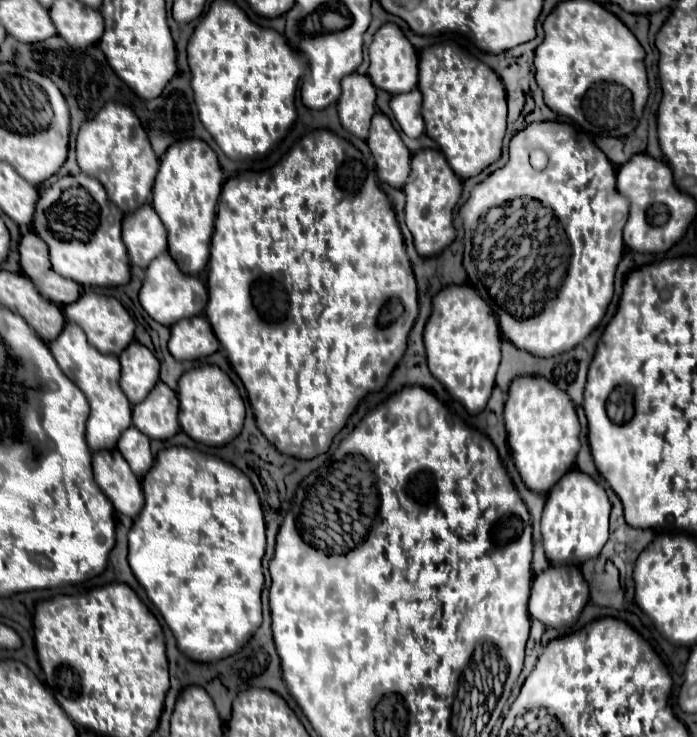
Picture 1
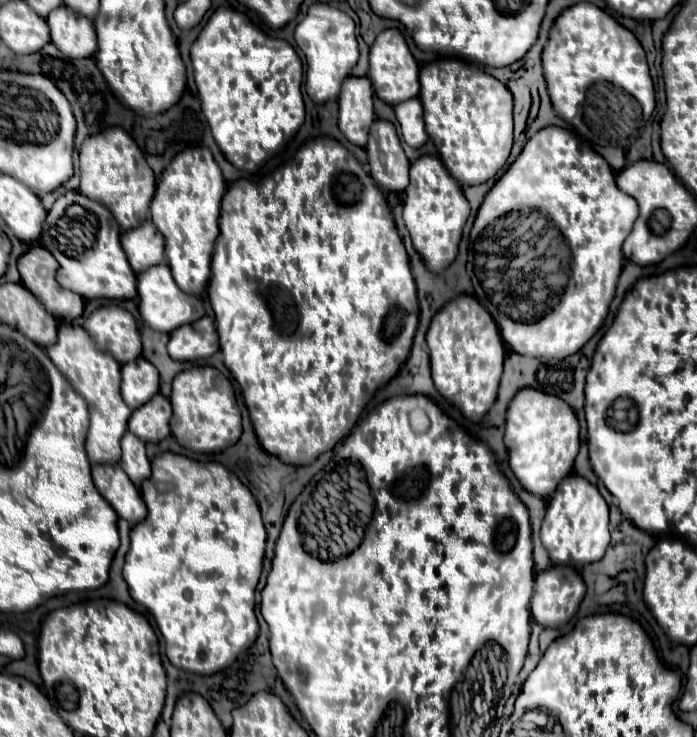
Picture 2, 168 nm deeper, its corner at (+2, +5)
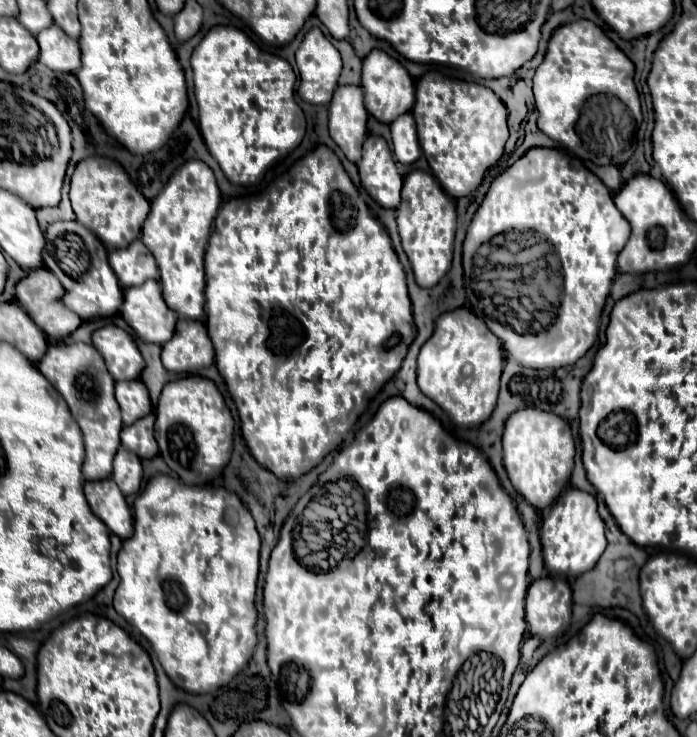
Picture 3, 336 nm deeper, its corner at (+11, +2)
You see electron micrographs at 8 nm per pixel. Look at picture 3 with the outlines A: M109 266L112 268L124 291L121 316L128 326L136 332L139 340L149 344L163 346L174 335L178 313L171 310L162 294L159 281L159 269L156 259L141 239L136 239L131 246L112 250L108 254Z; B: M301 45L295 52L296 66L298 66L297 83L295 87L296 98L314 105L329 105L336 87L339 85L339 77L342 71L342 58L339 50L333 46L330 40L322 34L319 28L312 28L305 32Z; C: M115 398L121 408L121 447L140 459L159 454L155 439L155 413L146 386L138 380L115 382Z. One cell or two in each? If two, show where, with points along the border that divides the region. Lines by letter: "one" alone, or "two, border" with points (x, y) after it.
A: two, border (158, 281), (156, 279), (146, 279), (140, 285), (128, 286), (123, 289)
B: one
C: two, border (153, 412), (133, 421), (129, 425), (123, 426)

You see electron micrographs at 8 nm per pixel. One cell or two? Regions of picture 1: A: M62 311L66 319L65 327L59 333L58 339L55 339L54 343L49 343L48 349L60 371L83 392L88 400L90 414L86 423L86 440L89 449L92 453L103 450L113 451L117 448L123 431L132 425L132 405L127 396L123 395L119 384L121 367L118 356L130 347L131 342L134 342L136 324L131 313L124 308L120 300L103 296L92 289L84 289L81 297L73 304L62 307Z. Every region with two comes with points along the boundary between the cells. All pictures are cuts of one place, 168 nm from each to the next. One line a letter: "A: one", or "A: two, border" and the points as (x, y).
A: two, border (66, 321), (74, 322), (85, 334), (86, 339), (98, 351), (117, 357)

